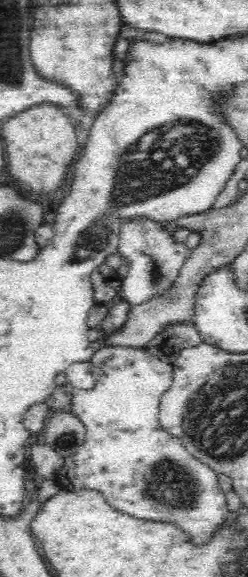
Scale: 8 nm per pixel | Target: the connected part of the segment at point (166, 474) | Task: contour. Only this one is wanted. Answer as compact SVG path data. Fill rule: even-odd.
M96 347L90 359L91 370L95 374L95 387L89 390L76 390L72 399L72 413L83 423L86 430L84 445L75 455L64 461L56 473L56 481L61 488L71 491L101 491L103 499L121 513L133 515L137 519L171 523L188 535L194 547L207 545L231 519L231 509L227 505L225 492L220 489L218 473L208 465L195 459L185 451L183 443L159 427L159 406L161 396L174 381L174 367L151 355L144 348Z

